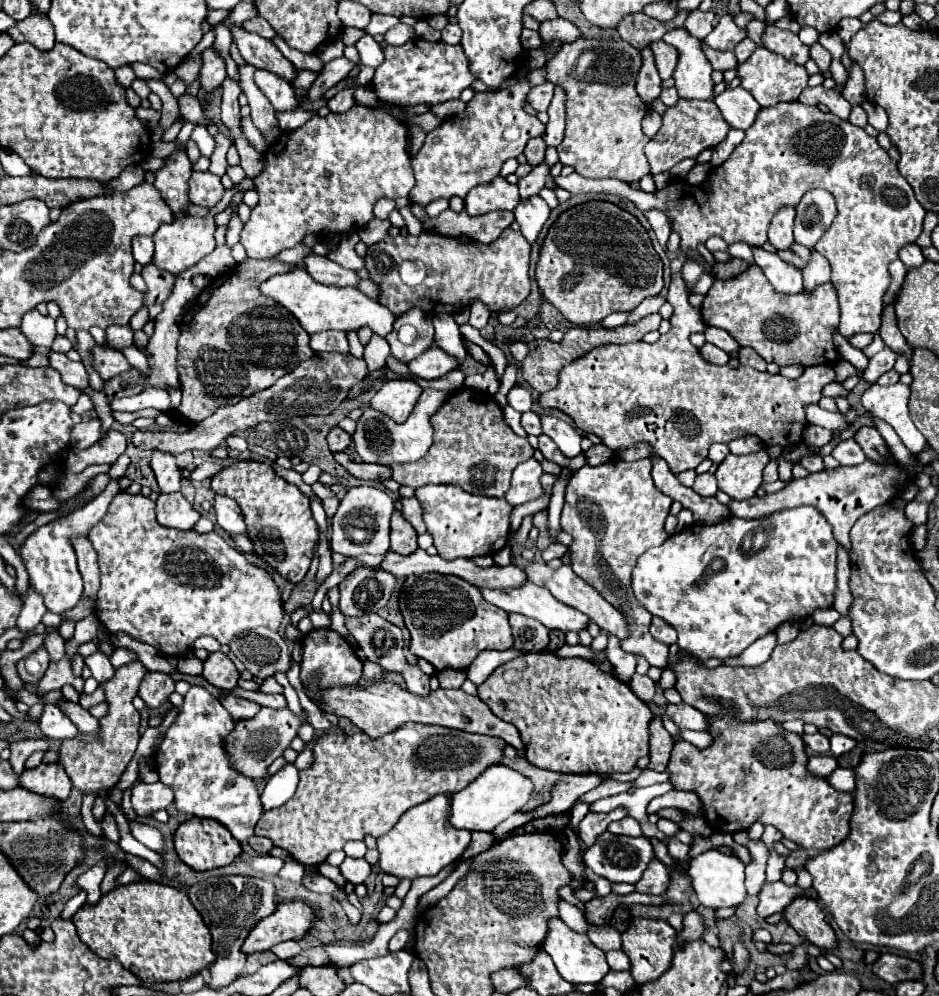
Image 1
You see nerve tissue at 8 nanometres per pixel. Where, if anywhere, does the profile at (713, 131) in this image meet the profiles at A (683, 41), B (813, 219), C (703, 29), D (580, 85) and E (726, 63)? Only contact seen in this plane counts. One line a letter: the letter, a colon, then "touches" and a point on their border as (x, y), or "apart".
A: touches (695, 98)
B: apart
C: apart
D: touches (646, 155)
E: apart

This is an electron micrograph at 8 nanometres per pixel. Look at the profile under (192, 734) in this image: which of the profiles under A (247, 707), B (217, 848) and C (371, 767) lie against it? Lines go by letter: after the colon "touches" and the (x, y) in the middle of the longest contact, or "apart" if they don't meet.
A: touches (226, 709)
B: touches (220, 823)
C: touches (258, 821)

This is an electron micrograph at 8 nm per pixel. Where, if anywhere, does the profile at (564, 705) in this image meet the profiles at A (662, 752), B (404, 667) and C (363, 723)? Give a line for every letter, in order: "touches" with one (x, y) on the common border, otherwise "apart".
A: touches (649, 735)
B: apart
C: touches (509, 722)

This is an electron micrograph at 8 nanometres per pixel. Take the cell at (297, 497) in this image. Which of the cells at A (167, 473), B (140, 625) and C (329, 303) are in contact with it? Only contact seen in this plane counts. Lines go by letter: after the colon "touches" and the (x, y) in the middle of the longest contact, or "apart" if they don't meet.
A: apart
B: touches (265, 566)
C: apart

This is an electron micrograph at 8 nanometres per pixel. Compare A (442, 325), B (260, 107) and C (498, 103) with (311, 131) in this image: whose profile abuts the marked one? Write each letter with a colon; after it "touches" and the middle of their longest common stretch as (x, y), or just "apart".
A: apart
B: touches (276, 140)
C: touches (413, 176)

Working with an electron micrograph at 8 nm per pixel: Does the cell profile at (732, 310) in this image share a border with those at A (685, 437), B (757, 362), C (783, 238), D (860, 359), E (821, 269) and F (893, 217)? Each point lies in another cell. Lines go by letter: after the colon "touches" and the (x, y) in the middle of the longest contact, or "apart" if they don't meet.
A: touches (819, 364)
B: touches (756, 352)
C: apart
D: touches (833, 341)
E: touches (817, 287)
F: touches (837, 302)

